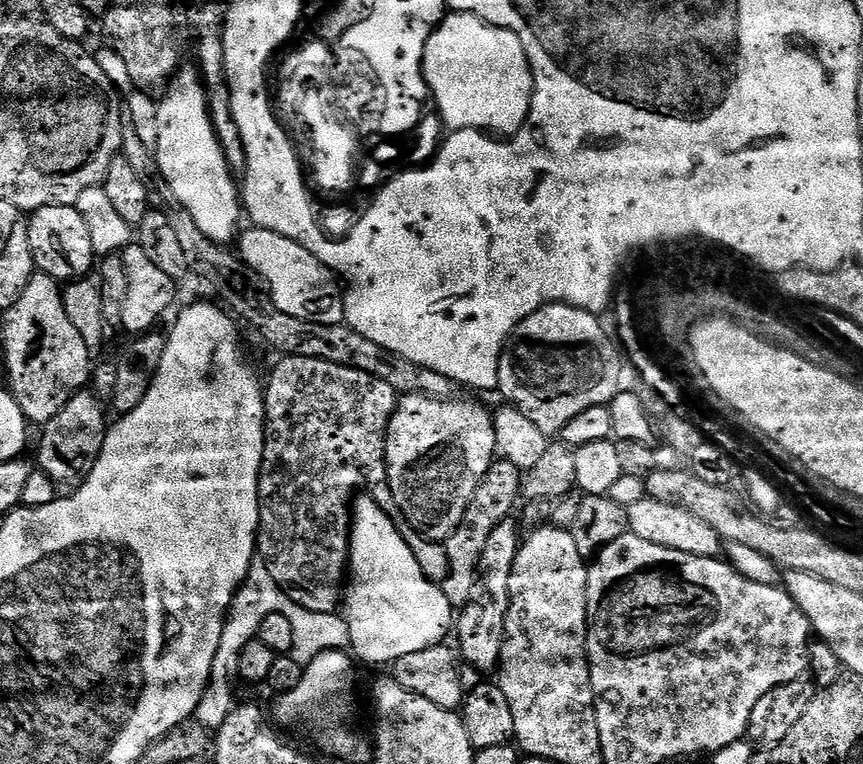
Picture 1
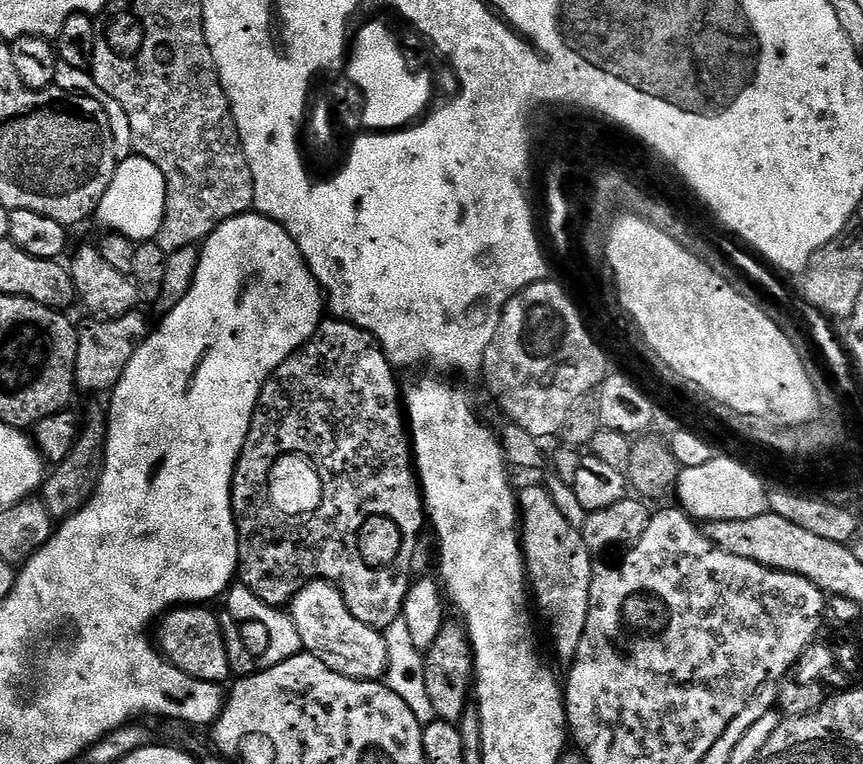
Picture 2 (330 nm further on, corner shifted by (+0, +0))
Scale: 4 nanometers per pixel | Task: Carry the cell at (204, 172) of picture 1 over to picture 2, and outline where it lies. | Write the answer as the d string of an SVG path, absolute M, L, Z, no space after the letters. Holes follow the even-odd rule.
M128 154L117 163L114 178L106 194L102 194L102 202L96 207L94 216L109 233L123 236L125 240L152 242L159 237L167 197L162 172L146 158Z

